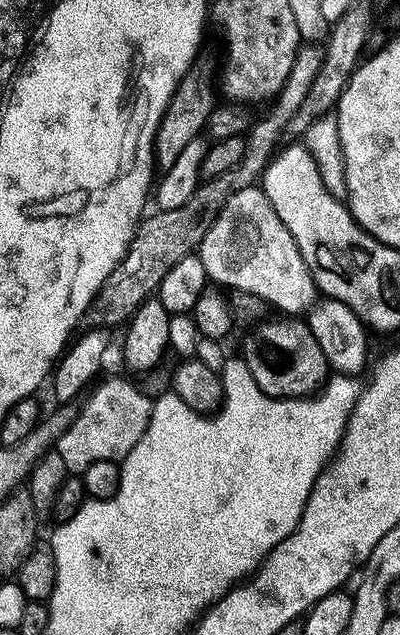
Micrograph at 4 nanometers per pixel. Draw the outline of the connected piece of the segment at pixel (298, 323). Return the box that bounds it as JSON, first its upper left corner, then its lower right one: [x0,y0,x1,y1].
[241,318,329,398]

